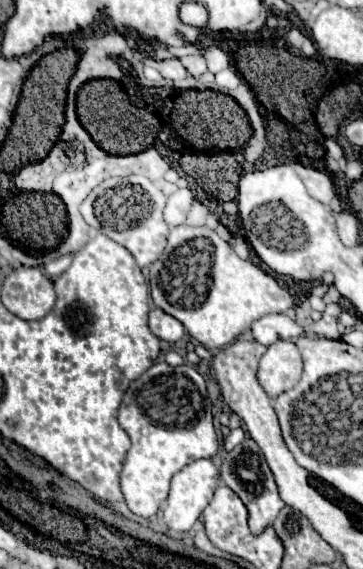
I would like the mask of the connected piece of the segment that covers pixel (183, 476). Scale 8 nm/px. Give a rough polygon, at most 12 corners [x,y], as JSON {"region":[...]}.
{"region":[[198,459],[172,477],[164,521],[190,531],[220,485],[218,467]]}

